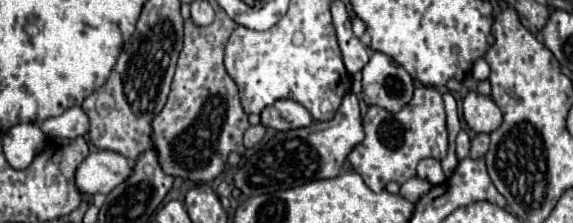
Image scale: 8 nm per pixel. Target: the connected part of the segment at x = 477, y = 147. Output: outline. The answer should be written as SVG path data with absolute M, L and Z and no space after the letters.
M481 133L481 135L477 135L471 141L471 153L469 153L469 157L471 159L481 159L487 153L487 149L489 149L489 135Z

